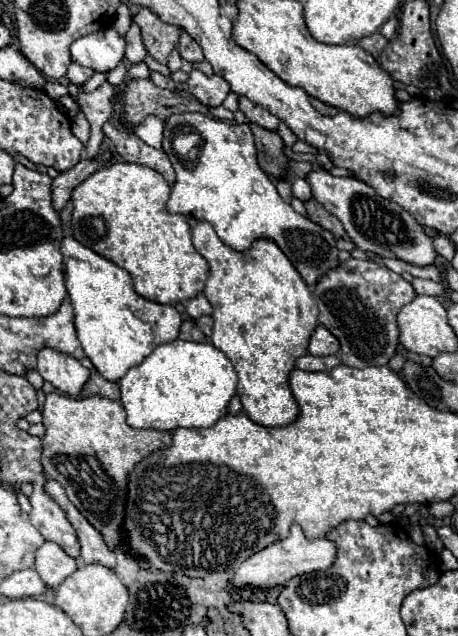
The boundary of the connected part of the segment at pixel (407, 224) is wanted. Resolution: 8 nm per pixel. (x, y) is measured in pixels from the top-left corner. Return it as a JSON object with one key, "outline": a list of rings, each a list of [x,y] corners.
{"outline":[[[312,170],[306,174],[306,182],[312,188],[312,196],[332,212],[352,238],[352,242],[366,252],[374,252],[382,258],[398,258],[408,264],[428,266],[436,260],[432,238],[426,236],[420,226],[404,208],[378,196],[368,184],[358,178],[334,178],[326,170]]]}

